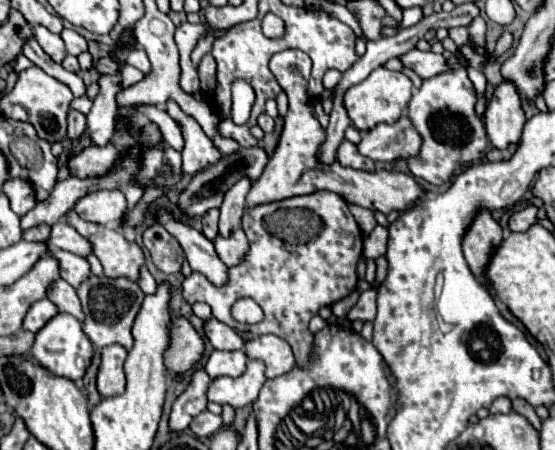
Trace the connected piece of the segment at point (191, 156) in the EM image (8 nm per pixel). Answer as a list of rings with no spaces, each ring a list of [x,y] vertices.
[[[175,100],[165,102],[165,112],[181,126],[181,132],[185,138],[185,150],[181,152],[185,174],[195,174],[205,166],[215,164],[221,158],[219,148],[211,142],[211,138],[203,132],[203,128],[179,108]]]

